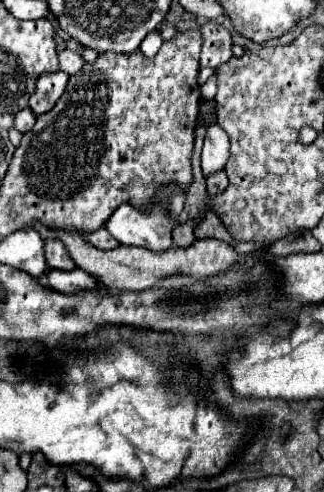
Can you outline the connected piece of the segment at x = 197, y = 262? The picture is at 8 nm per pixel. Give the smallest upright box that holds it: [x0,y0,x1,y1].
[31,221,245,293]

